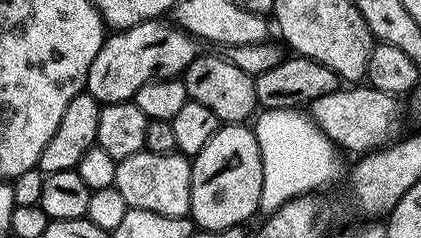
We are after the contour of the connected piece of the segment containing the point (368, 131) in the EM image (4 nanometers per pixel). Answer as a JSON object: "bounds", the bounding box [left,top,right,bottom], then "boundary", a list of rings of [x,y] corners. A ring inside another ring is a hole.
{"bounds":[308,86,403,154],"boundary":[[[339,86],[332,94],[313,100],[308,105],[308,115],[339,149],[365,154],[376,152],[403,135],[402,108],[398,104],[401,104],[399,97],[369,86]]]}

